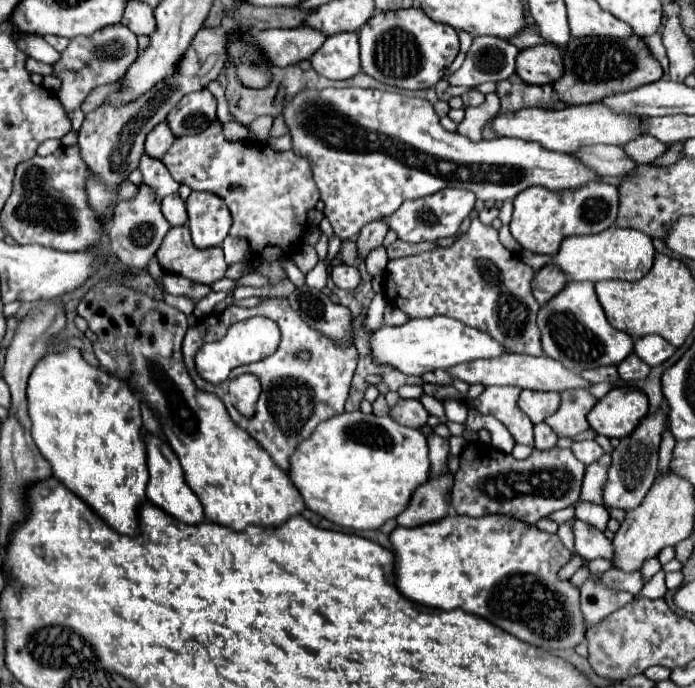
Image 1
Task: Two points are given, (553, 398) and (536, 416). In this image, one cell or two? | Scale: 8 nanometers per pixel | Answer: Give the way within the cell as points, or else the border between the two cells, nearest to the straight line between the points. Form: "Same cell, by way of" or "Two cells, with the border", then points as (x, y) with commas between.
Same cell, by way of (543, 405)

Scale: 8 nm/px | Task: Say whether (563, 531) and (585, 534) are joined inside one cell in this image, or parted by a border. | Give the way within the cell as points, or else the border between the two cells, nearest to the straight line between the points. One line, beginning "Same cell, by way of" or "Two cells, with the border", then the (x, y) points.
Two cells, with the border (572, 520), (575, 536), (574, 550)

